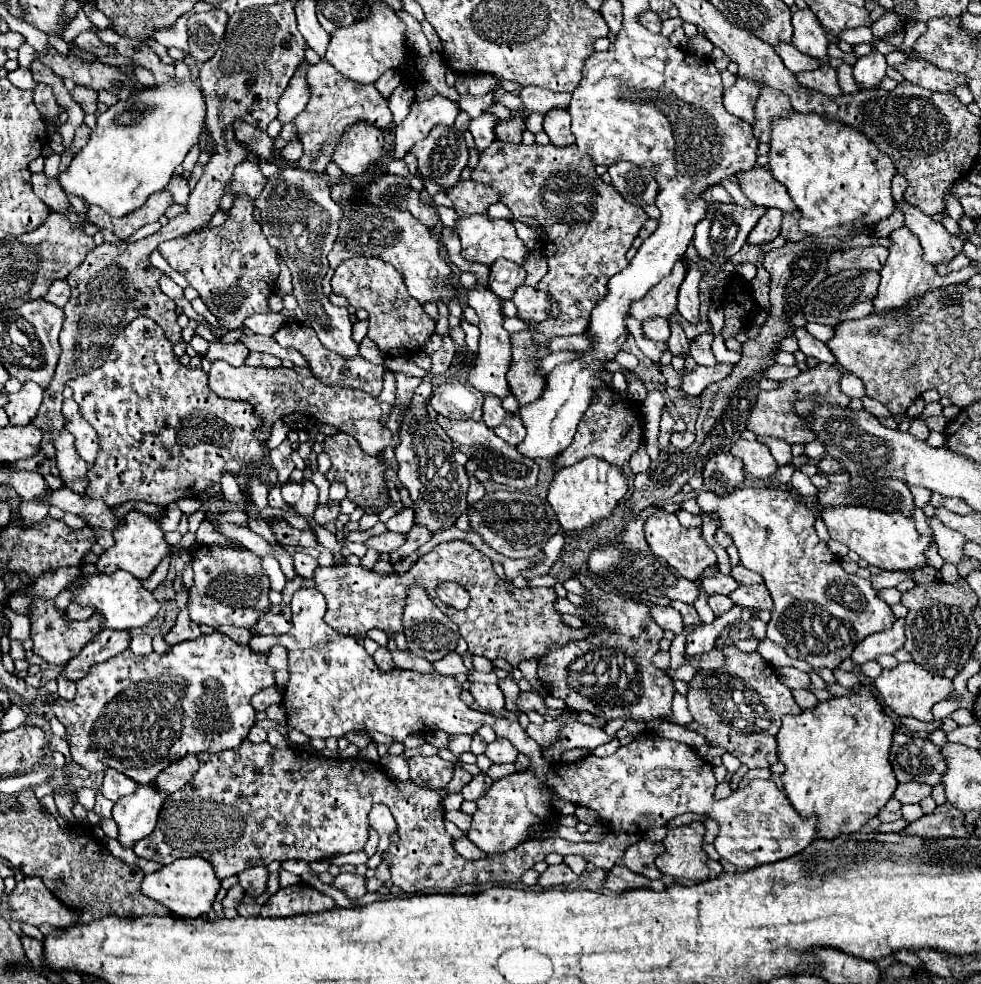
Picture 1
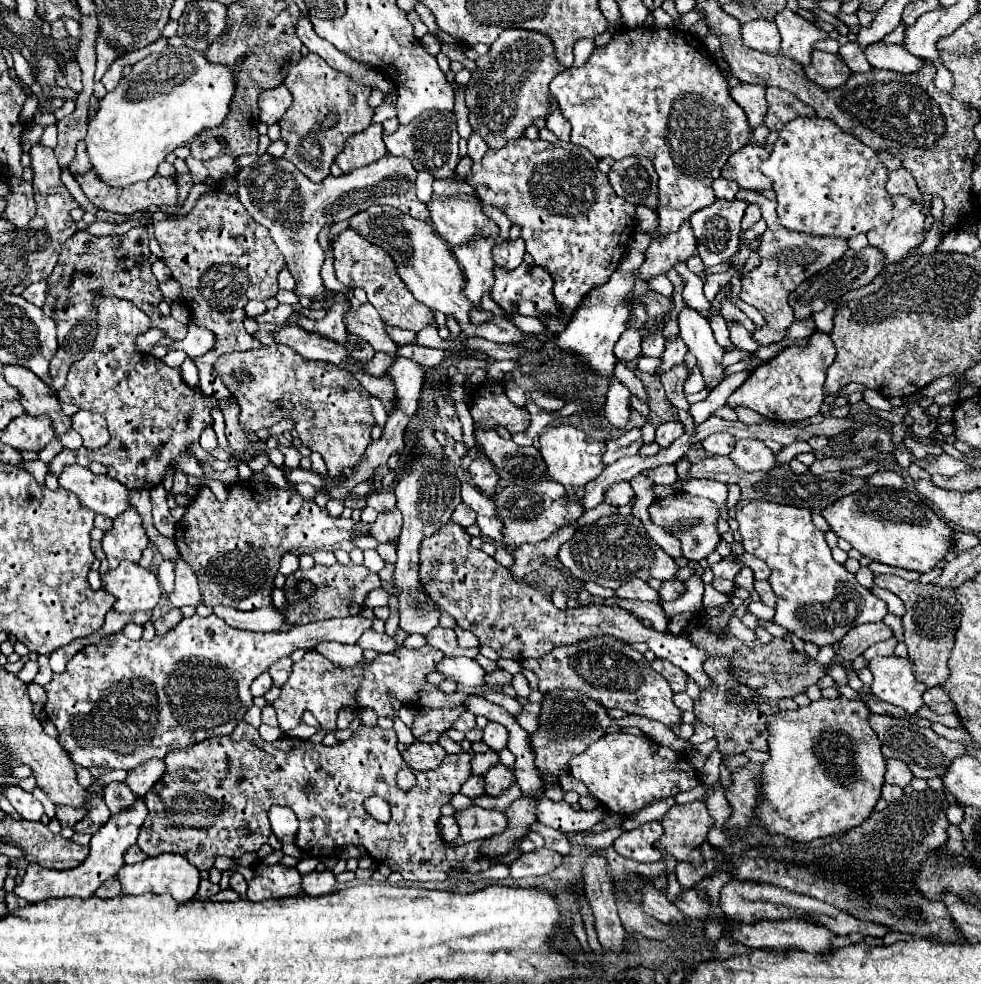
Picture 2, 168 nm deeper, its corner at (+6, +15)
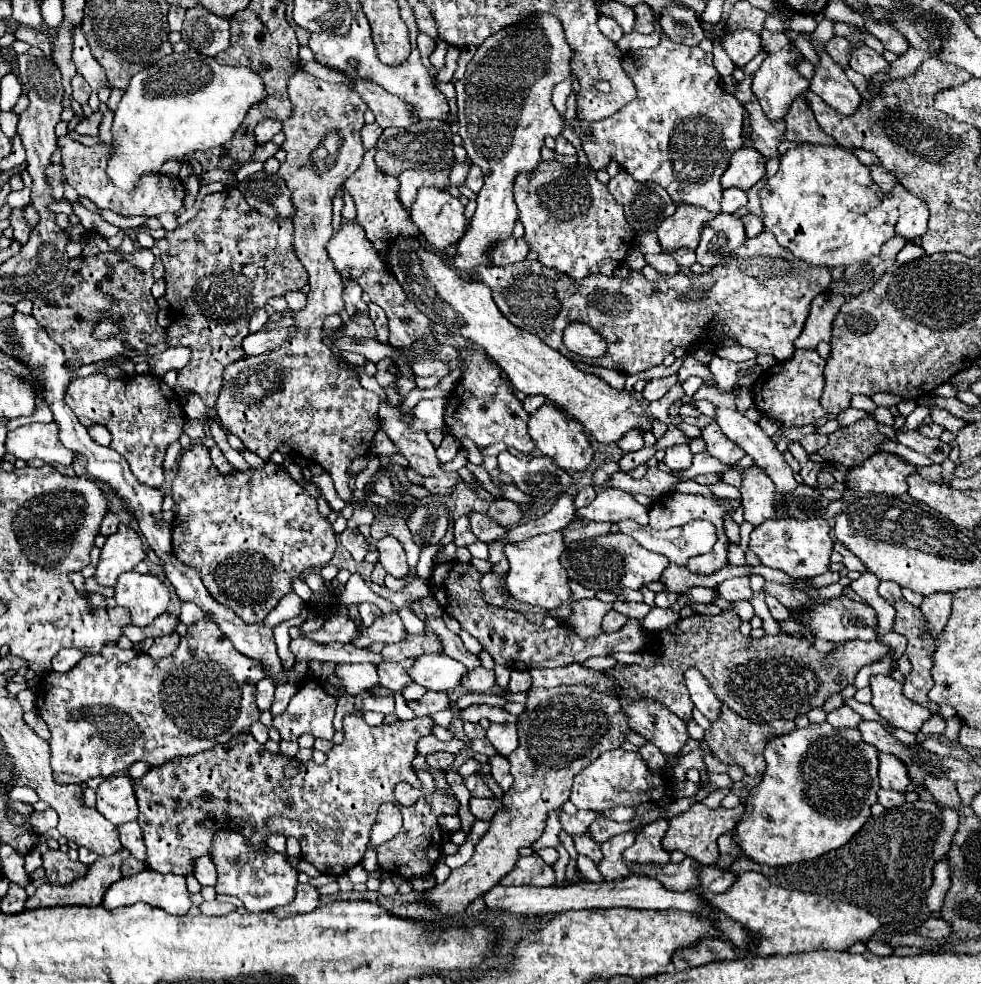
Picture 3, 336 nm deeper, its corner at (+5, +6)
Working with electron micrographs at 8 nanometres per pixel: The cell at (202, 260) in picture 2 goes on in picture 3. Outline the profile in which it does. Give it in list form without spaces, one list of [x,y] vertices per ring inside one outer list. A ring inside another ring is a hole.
[[[225,188],[203,198],[199,214],[185,226],[167,232],[165,238],[155,240],[165,264],[167,292],[165,300],[173,310],[173,322],[165,328],[165,342],[169,346],[185,346],[191,350],[191,360],[177,372],[175,392],[197,392],[207,408],[213,408],[221,390],[221,374],[225,366],[237,362],[243,354],[241,340],[249,334],[249,318],[257,308],[263,308],[269,298],[283,296],[291,290],[301,290],[307,284],[307,270],[293,254],[293,222],[289,218],[267,218],[253,210],[237,188]]]

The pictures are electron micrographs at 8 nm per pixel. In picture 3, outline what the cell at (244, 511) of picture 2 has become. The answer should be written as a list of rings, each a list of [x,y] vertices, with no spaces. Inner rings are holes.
[[[205,444],[189,446],[179,458],[177,478],[173,480],[173,500],[177,514],[173,520],[173,552],[181,562],[197,568],[205,588],[217,598],[217,602],[229,606],[243,622],[263,622],[265,616],[277,606],[277,602],[293,592],[291,582],[305,570],[321,568],[334,557],[339,568],[360,573],[364,580],[371,579],[374,564],[363,561],[358,564],[346,550],[337,550],[337,535],[329,520],[317,510],[317,500],[303,490],[283,466],[267,460],[263,468],[249,468],[245,472],[221,474],[209,456]]]

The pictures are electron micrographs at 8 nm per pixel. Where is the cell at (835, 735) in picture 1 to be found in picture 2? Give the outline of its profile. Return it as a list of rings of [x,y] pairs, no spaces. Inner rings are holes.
[[[838,697],[838,699],[818,699],[814,703],[810,703],[808,707],[798,707],[796,711],[780,711],[776,715],[772,715],[768,719],[768,745],[770,745],[770,759],[762,765],[762,795],[764,795],[764,803],[758,809],[758,817],[760,823],[770,831],[770,833],[780,833],[784,837],[790,839],[790,843],[808,843],[812,839],[818,837],[828,837],[834,835],[838,831],[846,831],[852,829],[856,825],[860,825],[864,819],[868,819],[868,815],[872,813],[874,805],[880,799],[880,789],[884,785],[884,773],[886,773],[886,759],[880,751],[880,741],[876,737],[876,733],[870,727],[870,709],[864,701],[860,699],[846,699],[846,697]]]

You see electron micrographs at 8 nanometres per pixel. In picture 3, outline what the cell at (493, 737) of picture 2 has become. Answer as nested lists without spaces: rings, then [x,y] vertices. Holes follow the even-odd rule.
[[[491,724],[487,728],[487,740],[497,748],[501,756],[509,756],[517,748],[517,728],[515,724]]]

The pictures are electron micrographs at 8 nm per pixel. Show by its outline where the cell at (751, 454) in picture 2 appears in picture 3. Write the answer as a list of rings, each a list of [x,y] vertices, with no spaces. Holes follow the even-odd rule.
[[[751,466],[743,472],[743,484],[741,484],[741,498],[743,498],[743,510],[745,520],[753,526],[763,524],[765,520],[775,520],[775,486],[757,466]]]

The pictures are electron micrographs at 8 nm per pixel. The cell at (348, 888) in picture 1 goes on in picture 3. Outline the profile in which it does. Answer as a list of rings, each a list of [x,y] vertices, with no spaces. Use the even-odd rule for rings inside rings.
[[[297,884],[295,900],[283,908],[275,908],[273,914],[277,914],[279,918],[285,918],[285,916],[293,916],[293,914],[307,914],[307,912],[315,910],[317,906],[319,906],[319,892],[309,884]]]

